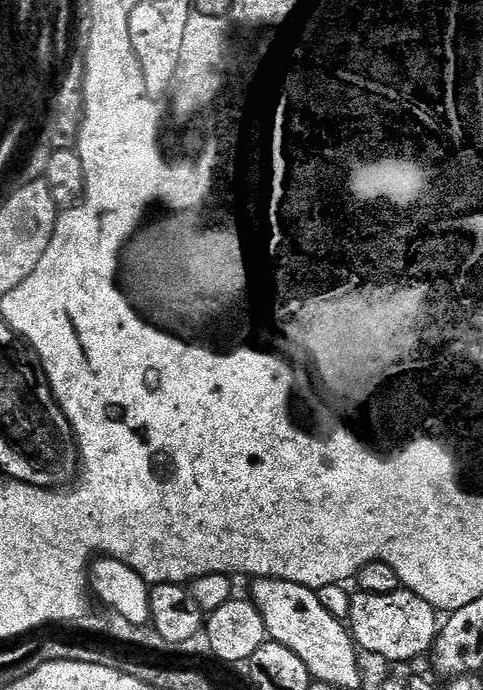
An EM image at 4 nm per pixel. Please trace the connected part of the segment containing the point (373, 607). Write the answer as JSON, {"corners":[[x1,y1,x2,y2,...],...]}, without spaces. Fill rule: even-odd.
{"corners":[[401,590,394,594,366,594,357,591,350,602,350,614,346,627,352,633,361,653,381,656,400,664,403,660,416,660,420,655,431,653,438,631,438,613,418,594]]}

